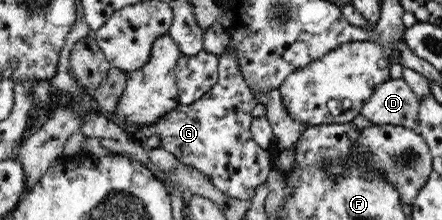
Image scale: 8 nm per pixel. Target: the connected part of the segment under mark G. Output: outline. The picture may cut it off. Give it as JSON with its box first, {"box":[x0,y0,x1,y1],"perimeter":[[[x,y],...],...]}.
{"box":[138,47,274,201],"perimeter":[[[229,47],[223,55],[218,55],[218,59],[218,81],[202,98],[187,105],[179,103],[153,123],[149,125],[143,123],[138,130],[144,137],[157,137],[160,149],[170,151],[180,163],[203,173],[219,191],[241,201],[250,201],[257,187],[267,181],[273,168],[274,156],[271,155],[271,151],[262,148],[253,139],[251,111],[255,109],[257,103],[251,88],[243,78],[238,50]]]}

